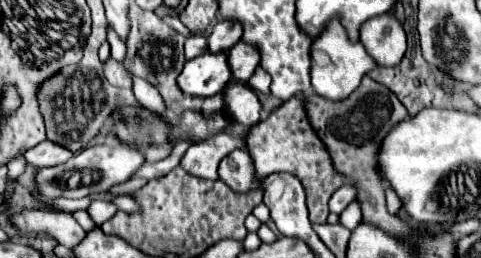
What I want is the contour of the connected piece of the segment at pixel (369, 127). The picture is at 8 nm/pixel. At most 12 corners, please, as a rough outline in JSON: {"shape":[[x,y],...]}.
{"shape":[[368,75],[348,99],[304,95],[362,221],[404,237],[388,215],[376,151],[408,115]]}

